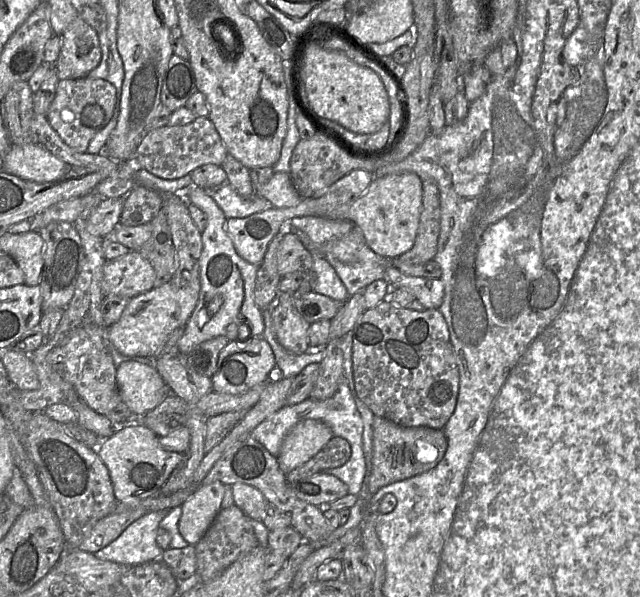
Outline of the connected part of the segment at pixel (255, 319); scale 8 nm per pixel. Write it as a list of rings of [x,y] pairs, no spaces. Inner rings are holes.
[[[184,187],[181,193],[187,203],[202,210],[207,217],[205,230],[201,233],[202,253],[200,257],[201,289],[197,305],[190,316],[184,333],[178,341],[178,349],[187,355],[198,345],[223,336],[230,341],[245,341],[253,337],[262,337],[265,329],[262,310],[254,299],[256,267],[236,252],[232,240],[226,232],[226,217],[208,190],[198,187]],[[218,298],[220,307],[216,312],[208,310],[211,300]]]

